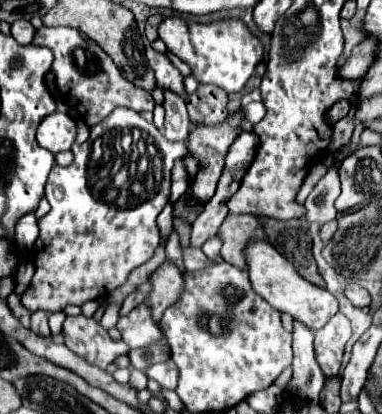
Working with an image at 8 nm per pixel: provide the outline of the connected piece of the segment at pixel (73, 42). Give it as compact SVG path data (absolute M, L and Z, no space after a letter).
M39 28L33 38L35 46L45 46L53 52L51 70L55 74L57 88L61 96L65 96L65 104L71 106L89 126L105 120L115 108L125 106L135 112L153 110L153 98L143 88L137 88L129 80L123 78L113 60L97 48L97 44L85 38L77 28Z

